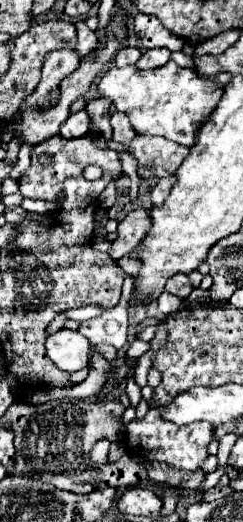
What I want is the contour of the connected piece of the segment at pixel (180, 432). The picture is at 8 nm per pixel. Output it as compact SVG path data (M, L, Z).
M148 410L144 420L134 420L126 426L126 444L130 452L144 456L150 462L158 464L170 464L182 470L198 470L200 462L208 456L208 444L212 440L212 428L210 424L166 424L166 420L158 420L158 412Z

